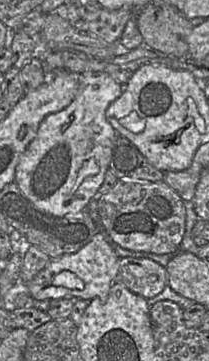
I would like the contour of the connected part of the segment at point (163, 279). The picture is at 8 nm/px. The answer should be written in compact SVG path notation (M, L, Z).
M122 257L115 282L124 284L131 292L153 298L168 285L166 268L148 258Z

